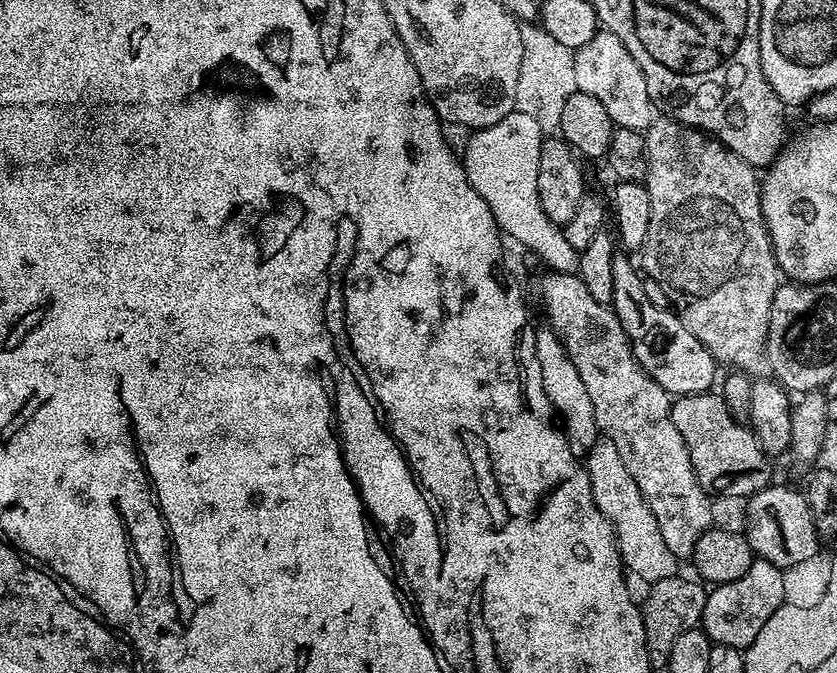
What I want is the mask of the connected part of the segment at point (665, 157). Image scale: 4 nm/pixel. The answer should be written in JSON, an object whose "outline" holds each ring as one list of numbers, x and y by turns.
{"outline":[[656,118,646,129,644,136,644,155,648,157,648,175,646,187,650,194,650,226,646,230,646,242,638,253,638,264,643,275,658,282,665,292,667,303,671,305,680,321,710,350,710,354,716,359,717,365,732,364,737,372,756,374,760,364,765,363,766,349,768,347,768,327,770,326,770,310,774,302,774,294,782,283,782,273,776,265,776,255,772,249,772,239,768,233,768,227,762,214,762,202,760,201,761,181,758,179,757,169,747,164,738,154,734,154,725,144,713,140,711,136,703,133,698,128,688,128,688,140,684,137,685,129,671,118]]}

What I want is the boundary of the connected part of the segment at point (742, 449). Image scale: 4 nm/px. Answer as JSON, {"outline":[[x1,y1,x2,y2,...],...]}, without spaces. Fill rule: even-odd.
{"outline":[[715,391,699,392,689,396,677,396,670,404,670,418,674,422,674,430,682,434,682,442,686,442,686,450,690,454,690,462,694,466,694,474,698,482,704,485,705,492,722,495,753,496,758,490,768,487,773,479,770,457,762,450,756,436,747,423,741,422,730,414,726,402]]}

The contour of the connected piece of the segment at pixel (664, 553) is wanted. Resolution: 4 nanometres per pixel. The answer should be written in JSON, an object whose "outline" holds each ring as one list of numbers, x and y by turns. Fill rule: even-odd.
{"outline":[[603,438,597,440,587,452,586,467,594,502,601,514,612,523,612,530,616,533,616,542,620,549,620,559,625,569,631,575,633,572,634,575,648,580,647,582,677,575,677,557,666,550,666,542,662,542,658,522,646,506,634,478,630,478,630,470,622,466,622,458,618,458,618,450,614,450,614,442]]}

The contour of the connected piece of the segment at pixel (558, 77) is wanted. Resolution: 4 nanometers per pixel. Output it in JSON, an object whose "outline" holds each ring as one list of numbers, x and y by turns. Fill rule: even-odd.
{"outline":[[524,24,522,34,523,56,515,91,514,109,533,117,544,134,555,133,561,122,563,103,577,91,574,78,573,49,563,46,536,24]]}

